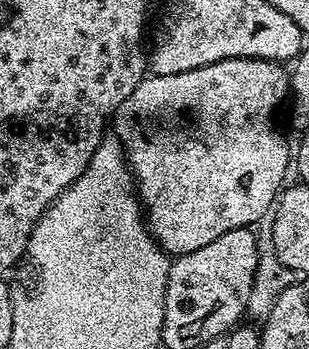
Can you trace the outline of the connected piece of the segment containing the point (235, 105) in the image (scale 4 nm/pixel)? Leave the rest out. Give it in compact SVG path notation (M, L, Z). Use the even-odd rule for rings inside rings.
M223 59L177 75L149 74L136 86L134 93L130 93L130 97L126 97L126 101L120 103L118 135L130 158L130 166L134 172L135 182L138 184L138 195L146 208L146 221L152 234L156 236L157 243L168 252L169 256L185 255L194 249L202 249L202 245L208 245L215 238L222 237L222 233L230 233L230 229L252 227L264 214L267 216L273 210L285 186L286 165L290 162L290 143L288 147L283 133L276 128L276 110L279 109L280 102L283 99L285 102L290 95L289 72L283 71L280 67L283 66L279 62L267 59Z

